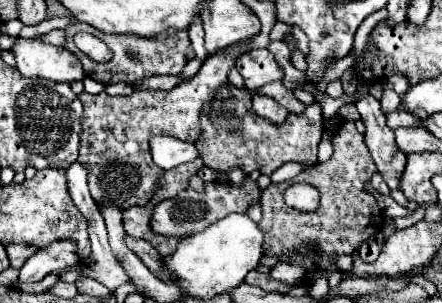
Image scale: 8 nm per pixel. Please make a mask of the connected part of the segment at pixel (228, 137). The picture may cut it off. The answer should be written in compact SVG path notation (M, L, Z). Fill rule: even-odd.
M230 81L216 89L214 99L204 105L200 127L202 131L194 145L200 151L204 165L220 173L228 171L230 167L240 167L244 173L258 169L264 175L272 175L278 167L290 161L314 165L318 143L324 133L322 109L318 103L312 103L302 115L288 115L284 123L272 125L270 121L264 121L252 113L252 93L246 87L234 87Z

